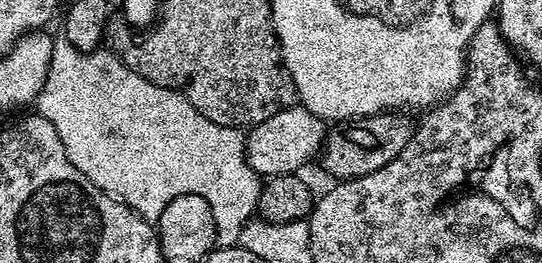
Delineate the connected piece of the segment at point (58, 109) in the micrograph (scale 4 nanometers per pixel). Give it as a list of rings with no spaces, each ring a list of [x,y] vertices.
[[[63,36],[58,37],[53,43],[47,80],[35,99],[36,113],[55,124],[55,132],[59,132],[63,148],[67,148],[71,164],[75,164],[75,168],[79,168],[79,172],[83,172],[83,176],[87,176],[87,180],[104,194],[118,198],[152,223],[156,223],[163,208],[175,197],[184,193],[203,196],[214,212],[216,245],[238,245],[244,226],[257,214],[257,201],[263,185],[245,158],[246,135],[236,126],[207,120],[179,90],[148,84],[125,86],[125,77],[125,62],[112,49],[98,48],[86,52],[75,48],[75,44]]]

